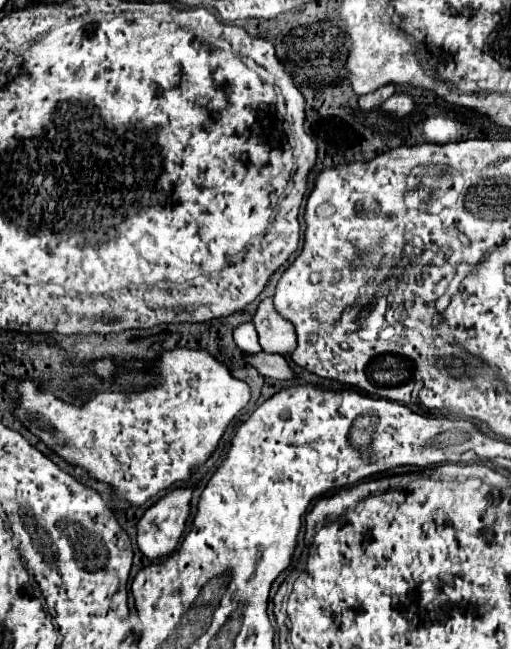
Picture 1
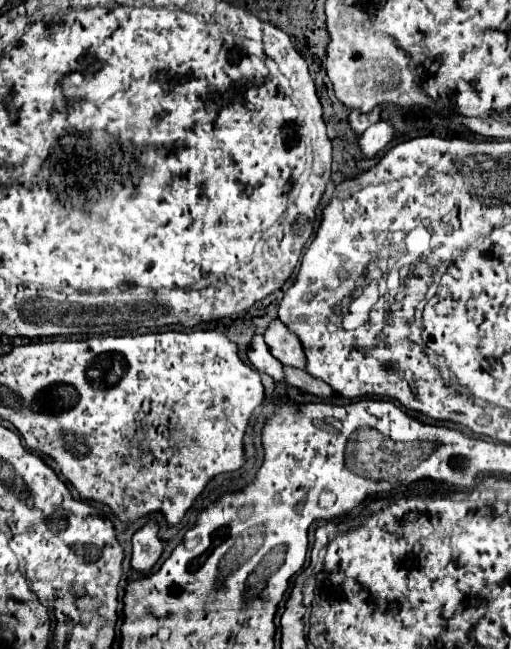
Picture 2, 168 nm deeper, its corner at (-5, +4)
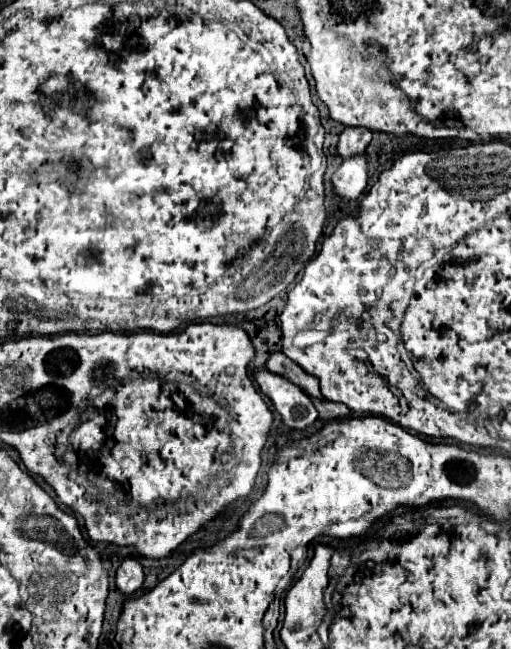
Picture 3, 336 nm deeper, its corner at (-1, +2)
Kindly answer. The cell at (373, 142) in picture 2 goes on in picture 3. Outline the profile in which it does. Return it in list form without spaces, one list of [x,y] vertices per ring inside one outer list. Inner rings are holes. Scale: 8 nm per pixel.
[[[354,155],[354,159],[346,159],[340,169],[332,175],[334,191],[346,199],[358,199],[366,189],[368,179],[368,159],[366,155]]]

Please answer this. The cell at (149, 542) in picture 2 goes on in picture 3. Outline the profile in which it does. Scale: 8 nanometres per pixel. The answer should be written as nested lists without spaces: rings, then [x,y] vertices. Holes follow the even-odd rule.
[[[126,557],[116,571],[116,587],[122,593],[130,595],[130,593],[134,593],[136,589],[142,587],[144,577],[146,577],[144,567],[138,563],[138,559],[136,557]]]

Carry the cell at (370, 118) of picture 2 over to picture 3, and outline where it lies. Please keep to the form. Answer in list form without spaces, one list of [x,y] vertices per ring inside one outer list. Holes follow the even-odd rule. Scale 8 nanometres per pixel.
[[[346,127],[340,135],[340,143],[338,143],[338,153],[346,159],[358,153],[364,153],[364,149],[368,147],[372,139],[372,131],[366,131],[362,127]]]

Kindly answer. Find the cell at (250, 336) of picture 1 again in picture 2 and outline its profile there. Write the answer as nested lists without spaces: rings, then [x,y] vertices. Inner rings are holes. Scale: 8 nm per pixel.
[[[254,335],[252,345],[250,345],[250,349],[248,349],[248,359],[250,359],[250,363],[252,363],[258,371],[270,375],[276,383],[286,383],[286,381],[284,381],[282,363],[278,363],[278,359],[272,357],[272,353],[268,351],[268,345],[264,343],[264,337],[262,337],[262,335]]]

